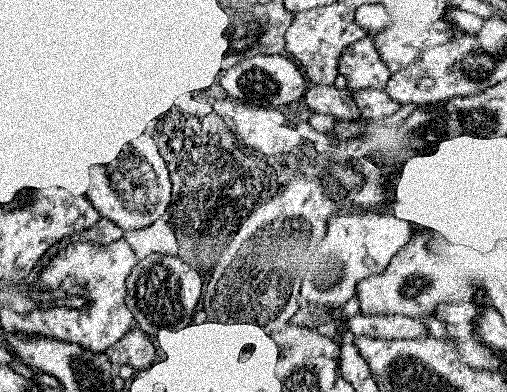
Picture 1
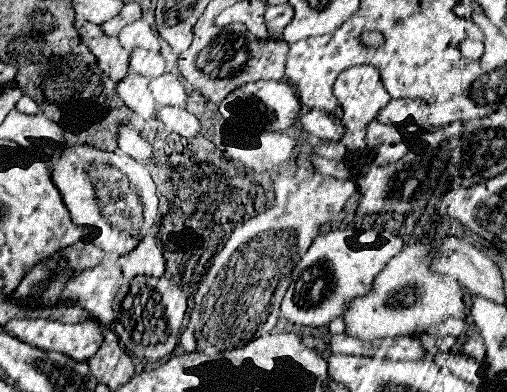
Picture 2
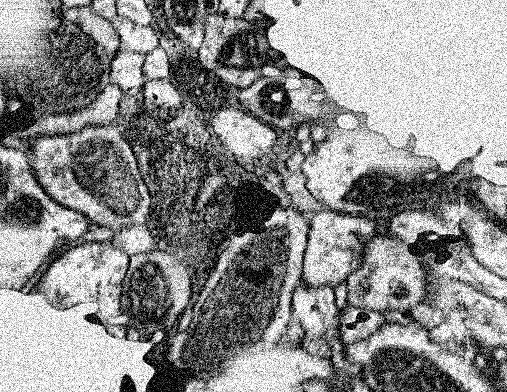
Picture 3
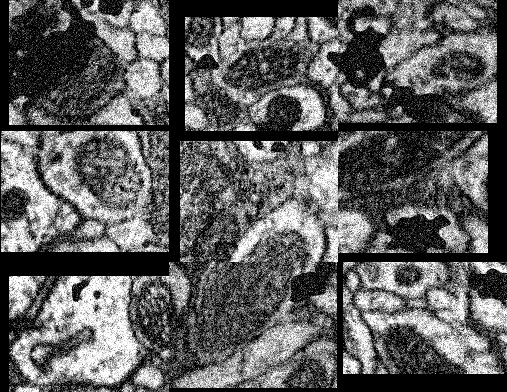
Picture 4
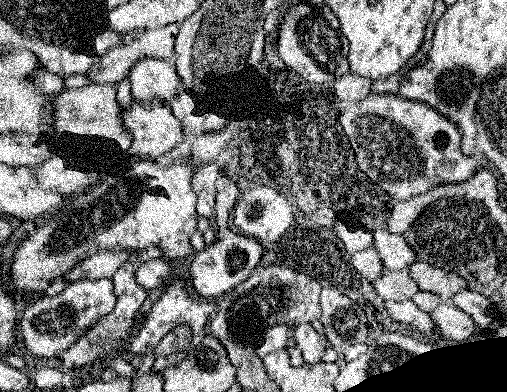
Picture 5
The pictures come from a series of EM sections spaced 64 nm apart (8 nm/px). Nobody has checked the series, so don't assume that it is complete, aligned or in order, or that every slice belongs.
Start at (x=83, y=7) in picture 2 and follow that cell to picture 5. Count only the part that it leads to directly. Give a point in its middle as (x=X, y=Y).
(x=478, y=309)

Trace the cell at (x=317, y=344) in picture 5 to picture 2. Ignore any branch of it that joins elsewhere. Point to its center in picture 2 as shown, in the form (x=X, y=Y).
(x=249, y=11)

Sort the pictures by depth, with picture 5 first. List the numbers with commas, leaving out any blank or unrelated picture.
5, 3, 4, 1, 2

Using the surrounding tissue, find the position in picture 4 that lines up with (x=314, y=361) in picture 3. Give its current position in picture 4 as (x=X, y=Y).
(x=319, y=331)

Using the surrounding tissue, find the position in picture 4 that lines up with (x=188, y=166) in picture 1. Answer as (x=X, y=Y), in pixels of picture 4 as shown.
(x=188, y=176)

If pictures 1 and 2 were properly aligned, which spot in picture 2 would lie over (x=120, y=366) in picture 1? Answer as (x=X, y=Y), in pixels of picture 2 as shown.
(x=100, y=381)

